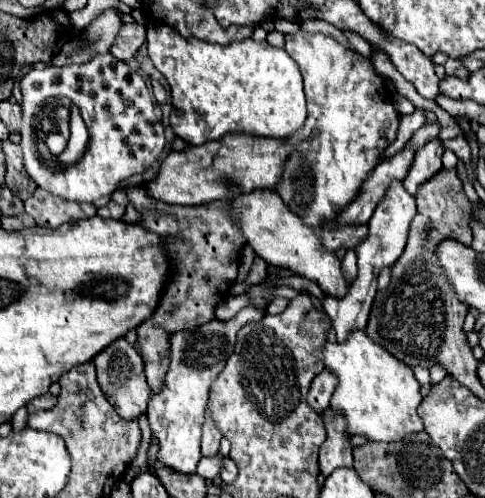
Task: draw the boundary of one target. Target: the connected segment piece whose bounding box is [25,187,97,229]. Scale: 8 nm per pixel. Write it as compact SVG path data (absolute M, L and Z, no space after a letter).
M35 189L33 195L25 201L25 211L35 219L37 225L41 227L59 227L69 221L81 221L89 219L97 213L95 205L87 203L73 203L65 201L57 195L51 195L45 189Z

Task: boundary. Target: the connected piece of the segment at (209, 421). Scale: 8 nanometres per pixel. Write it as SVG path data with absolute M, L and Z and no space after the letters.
M209 407L205 409L205 423L203 423L203 439L201 439L201 451L205 457L213 457L219 453L219 441L221 441L221 431L217 431L213 417L209 415Z

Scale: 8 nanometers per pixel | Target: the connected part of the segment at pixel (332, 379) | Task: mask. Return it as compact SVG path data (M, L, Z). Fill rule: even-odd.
M323 369L321 375L317 375L317 379L313 379L313 383L311 383L307 403L309 403L317 413L323 413L323 411L329 407L329 399L331 399L331 395L333 395L335 387L337 387L337 377L333 375L333 371Z

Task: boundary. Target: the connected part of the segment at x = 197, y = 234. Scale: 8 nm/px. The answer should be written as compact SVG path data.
M139 185L129 187L127 195L131 199L131 203L135 205L137 211L143 213L143 227L149 231L155 231L163 237L165 247L169 257L173 259L173 273L171 273L171 281L167 283L159 307L153 313L153 317L149 321L145 321L143 325L137 327L137 343L135 349L137 353L143 357L145 361L145 375L147 375L147 383L151 387L151 391L159 391L163 377L169 369L169 335L177 333L177 331L185 331L185 329L193 329L199 327L203 323L209 323L215 319L215 305L227 295L229 287L235 283L237 277L237 267L239 267L239 259L241 259L241 249L245 247L245 239L241 235L241 231L231 223L229 213L227 213L227 205L225 203L205 203L205 205L197 205L197 207L173 207L173 205L165 205L165 203L157 203L155 199L151 199L145 191L141 191Z

